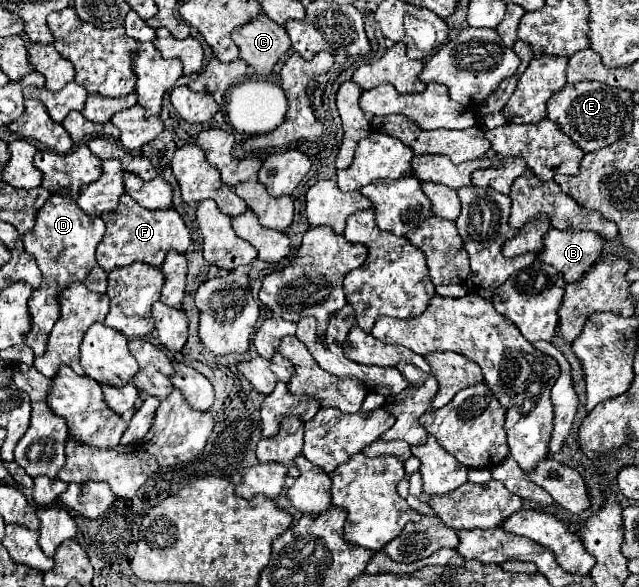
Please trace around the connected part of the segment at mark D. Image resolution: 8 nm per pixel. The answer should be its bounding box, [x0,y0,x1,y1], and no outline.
[24,193,104,357]

